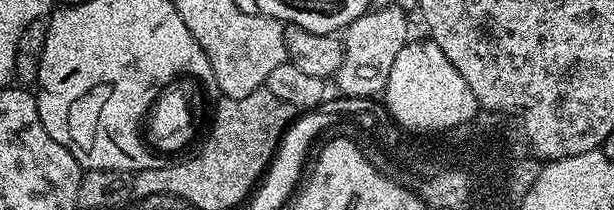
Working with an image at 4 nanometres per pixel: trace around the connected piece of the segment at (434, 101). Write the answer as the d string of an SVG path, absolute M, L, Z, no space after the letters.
M432 39L424 40L410 40L403 47L403 51L399 51L395 64L391 66L391 75L387 75L383 104L388 109L389 116L402 130L407 129L405 131L414 135L420 133L422 129L433 129L438 135L441 135L446 131L454 130L458 125L472 122L473 116L479 113L479 106L471 87L467 87L463 75L459 75L459 71L455 71L451 59L447 59L447 55L443 55L443 51L439 51L439 47Z

